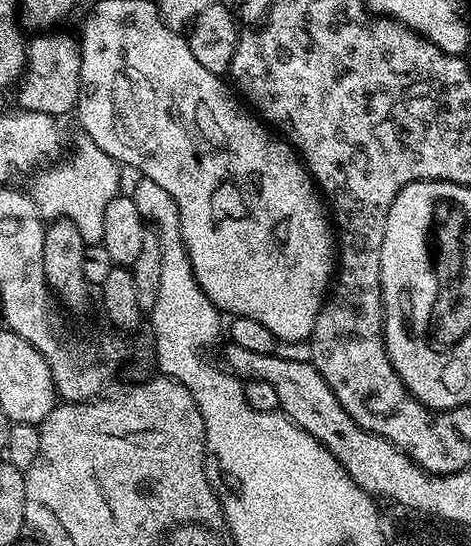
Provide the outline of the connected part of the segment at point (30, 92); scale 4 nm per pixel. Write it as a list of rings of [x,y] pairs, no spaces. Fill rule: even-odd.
[[[35,33],[26,44],[27,66],[17,84],[18,106],[24,111],[49,113],[64,117],[76,110],[81,89],[81,53],[79,41],[72,35],[51,35],[55,33]]]

